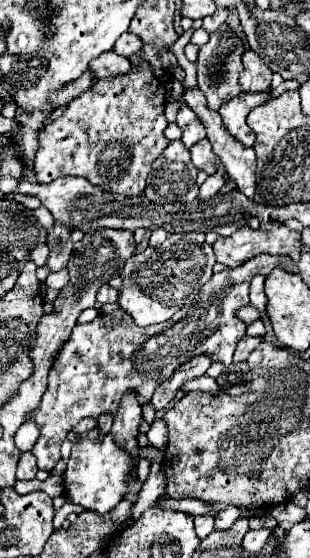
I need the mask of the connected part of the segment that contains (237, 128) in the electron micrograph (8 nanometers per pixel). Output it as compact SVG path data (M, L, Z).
M262 92L262 94L238 94L236 98L228 100L222 108L220 108L220 116L222 122L226 124L226 130L230 130L230 134L234 138L238 138L244 146L252 146L254 144L254 132L250 130L250 126L246 124L246 116L252 108L264 104L270 100L270 92Z

